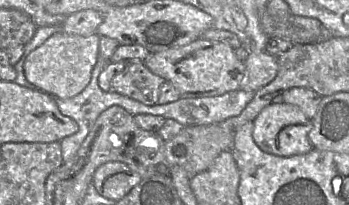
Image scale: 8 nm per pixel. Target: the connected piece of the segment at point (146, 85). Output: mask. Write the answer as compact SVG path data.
M144 61L126 62L125 69L112 79L111 90L144 105L156 105L165 80L153 74Z

